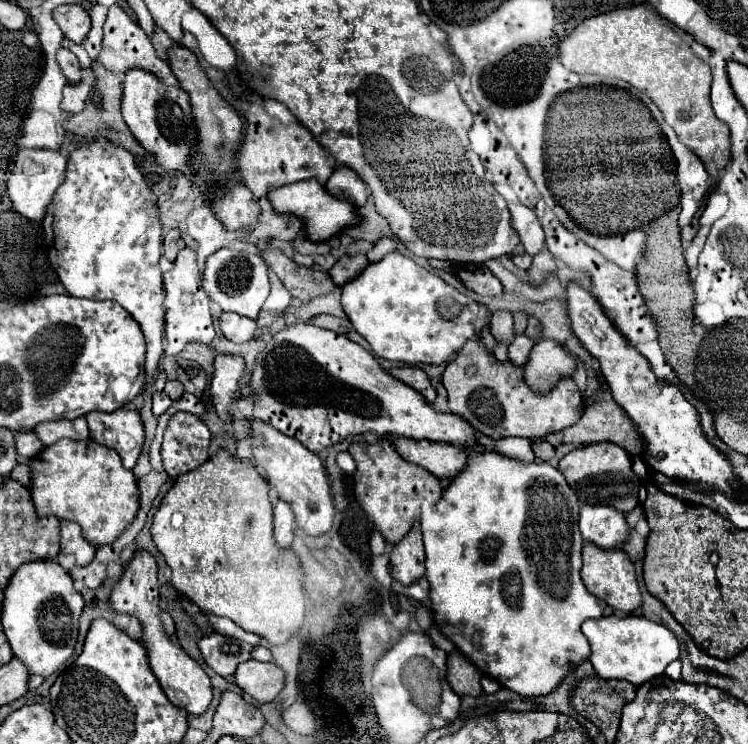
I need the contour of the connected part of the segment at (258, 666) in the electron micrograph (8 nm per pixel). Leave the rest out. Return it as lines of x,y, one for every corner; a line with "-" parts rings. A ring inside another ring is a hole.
250,660
238,666
234,682
260,704
272,702
284,688
284,670
272,662

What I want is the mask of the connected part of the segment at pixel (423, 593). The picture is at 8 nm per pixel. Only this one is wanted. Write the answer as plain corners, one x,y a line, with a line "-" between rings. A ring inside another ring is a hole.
420,578
420,580
416,580
416,584
408,586
408,594
418,602
426,602
428,600
428,590
430,590
430,584
428,584
426,578

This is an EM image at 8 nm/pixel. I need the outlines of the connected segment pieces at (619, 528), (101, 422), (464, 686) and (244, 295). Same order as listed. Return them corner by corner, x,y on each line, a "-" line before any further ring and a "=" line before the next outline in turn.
586,504
580,508
580,532
600,548
618,548
630,534
624,514
612,506
=
120,408
114,412
88,412
90,438
120,454
124,468
132,470
144,448
144,422
138,410
=
456,650
450,652
446,680
458,696
478,698
482,694
480,678
482,678
480,670
472,668
472,664
468,660
464,660
464,656
460,656
460,652
456,652
=
222,248
208,256
204,280
202,286
206,294
224,310
224,312
236,312
240,316
256,320
258,312
262,310
268,294
270,294
270,282
264,260
250,250
234,250
234,248

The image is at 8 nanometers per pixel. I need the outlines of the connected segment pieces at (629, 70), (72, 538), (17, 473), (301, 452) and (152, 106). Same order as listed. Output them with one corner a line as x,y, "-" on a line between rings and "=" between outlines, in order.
638,4
630,8
618,8
606,14
592,16
578,24
572,34
568,34
560,42
560,62
576,72
576,74
596,74
596,76
608,76
608,78
620,78
634,88
642,90
664,114
664,120
674,128
680,142
686,144
706,166
708,174
718,176
728,160
730,160
730,130
728,126
716,118
712,106
710,106
710,82
712,72
706,62
696,58
692,48
672,30
670,22
664,20
654,6
650,4
=
68,520
60,522
60,546
62,546
62,552
72,554
76,558
76,564
80,564
80,566
90,564
96,554
96,546
90,544
82,536
80,524
68,522
=
18,464
14,470
12,470
12,474
10,474
10,478
12,480
16,480
16,482
20,482
22,486
28,486
30,488
30,466
28,464
=
252,420
252,436
254,436
254,460
260,472
264,472
266,480
276,488
278,496
286,500
296,516
296,522
308,536
322,536
330,532
336,508
330,492
330,482
324,470
324,462
320,456
304,448
296,438
288,438
282,432
276,432
266,422
=
130,70
124,78
122,118
142,148
156,158
162,168
190,174
188,156
196,148
198,128
192,116
188,94
176,86
164,86
154,74
144,70

